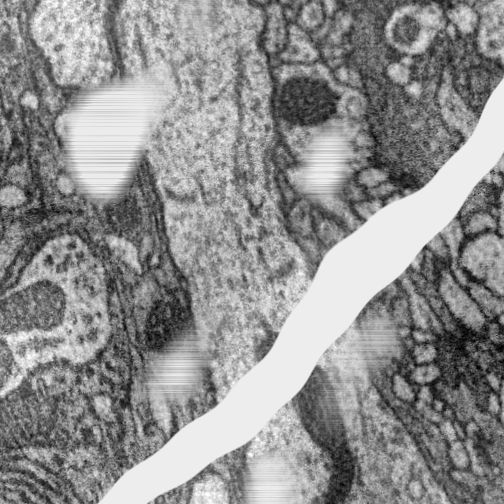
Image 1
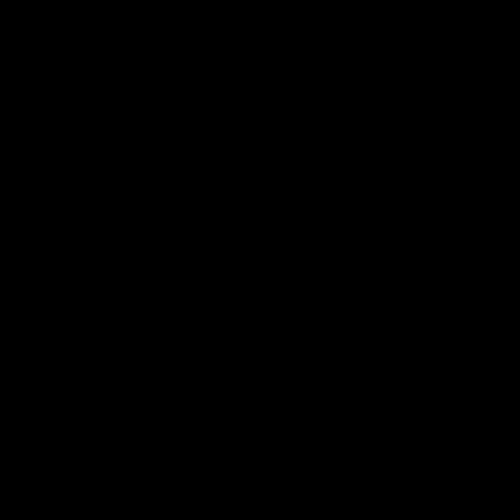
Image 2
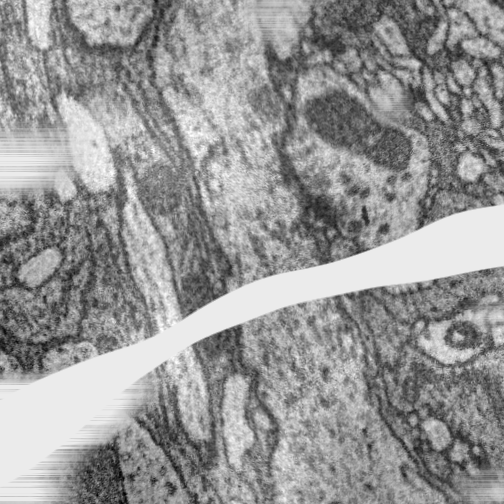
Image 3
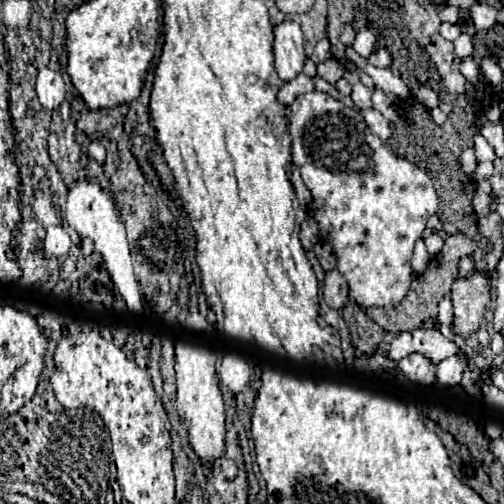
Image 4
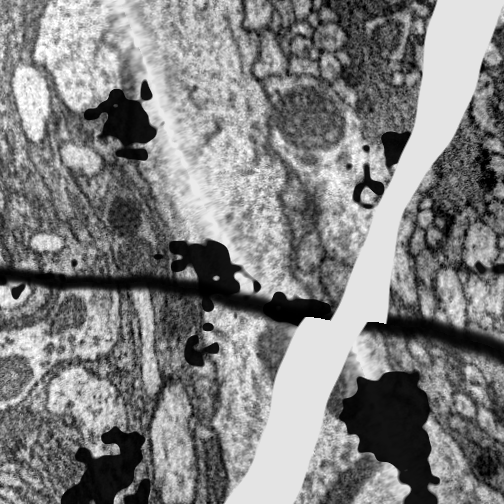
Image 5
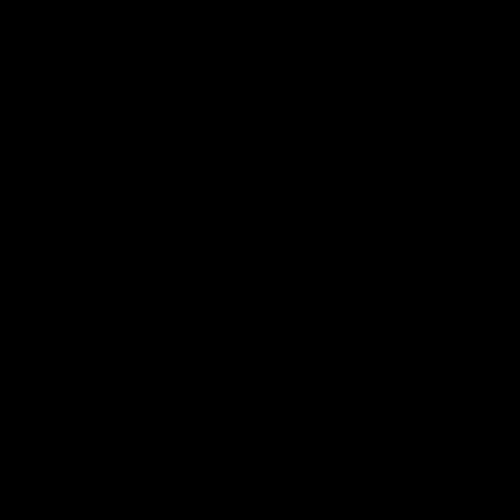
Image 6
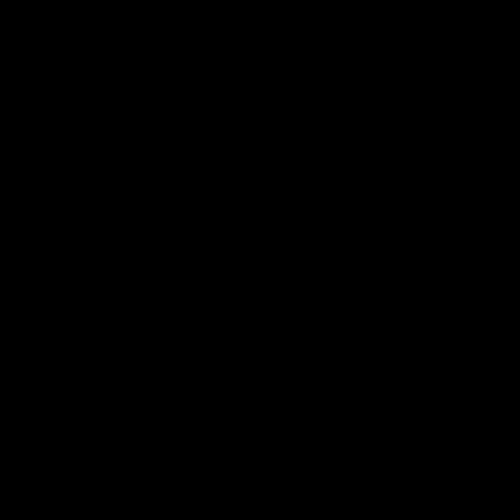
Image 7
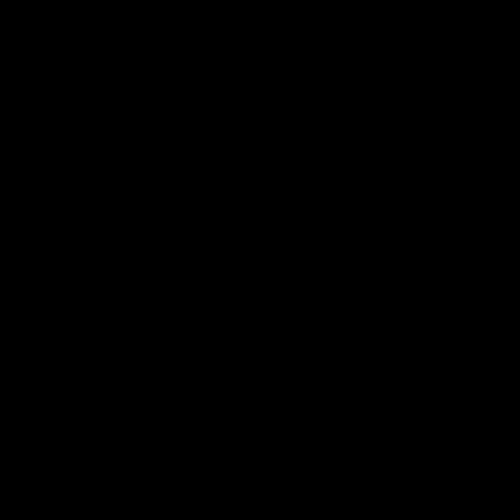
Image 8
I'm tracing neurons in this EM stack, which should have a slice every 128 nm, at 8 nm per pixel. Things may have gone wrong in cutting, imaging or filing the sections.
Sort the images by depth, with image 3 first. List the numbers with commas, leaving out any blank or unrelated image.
3, 4, 5, 1

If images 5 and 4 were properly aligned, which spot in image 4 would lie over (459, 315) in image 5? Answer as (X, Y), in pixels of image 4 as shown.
(443, 333)

